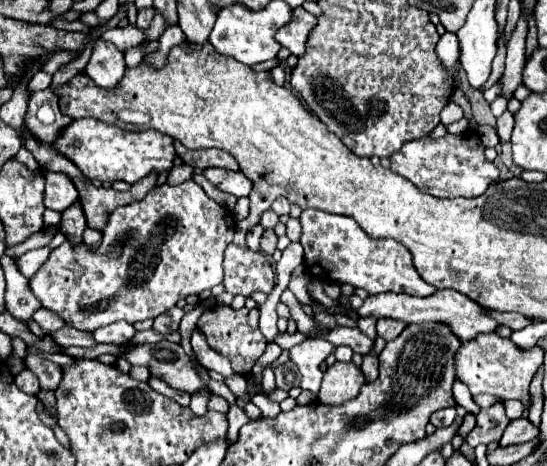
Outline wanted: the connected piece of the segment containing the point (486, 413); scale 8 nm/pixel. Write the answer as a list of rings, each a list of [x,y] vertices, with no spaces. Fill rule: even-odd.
[[[496,404],[496,406],[490,406],[490,408],[482,408],[478,412],[478,416],[476,416],[476,426],[468,434],[466,442],[472,448],[476,448],[478,444],[496,442],[496,440],[500,440],[500,436],[506,430],[508,424],[510,424],[510,420],[508,420],[502,404]]]

